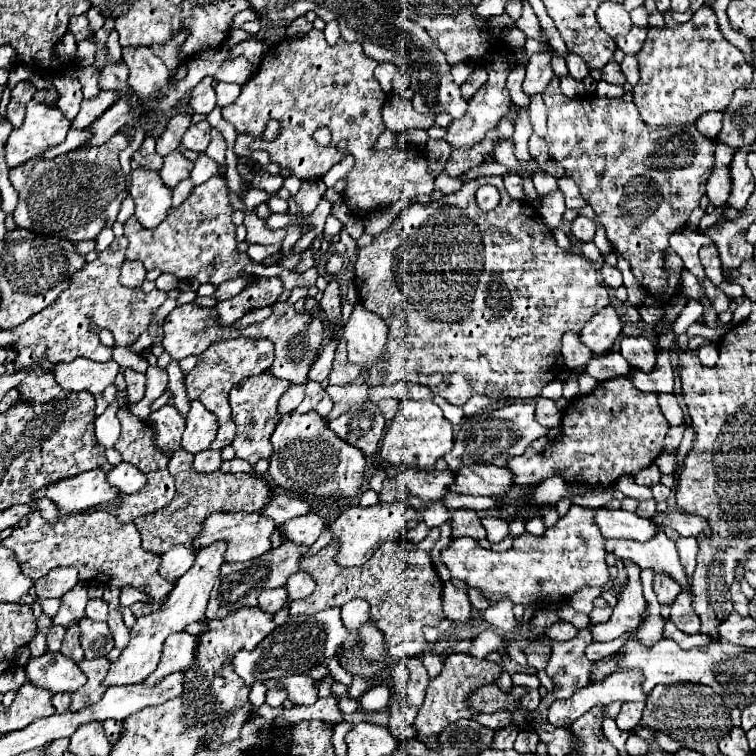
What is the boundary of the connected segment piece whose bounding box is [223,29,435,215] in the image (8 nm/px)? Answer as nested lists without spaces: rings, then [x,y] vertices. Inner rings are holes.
[[[311,29],[299,39],[285,39],[283,43],[273,43],[261,61],[255,77],[251,77],[245,85],[241,95],[237,97],[235,103],[223,107],[223,119],[229,121],[237,133],[245,135],[255,135],[255,141],[249,145],[251,151],[267,151],[277,165],[287,167],[297,175],[301,181],[303,179],[313,179],[313,177],[323,177],[327,171],[337,165],[343,159],[343,153],[337,151],[337,141],[345,139],[349,143],[349,153],[353,155],[355,163],[351,169],[350,175],[345,177],[347,186],[345,192],[342,192],[345,205],[353,215],[365,215],[369,211],[377,211],[381,207],[387,207],[399,199],[411,199],[415,195],[433,193],[433,181],[435,175],[427,169],[427,157],[425,153],[417,151],[373,151],[373,145],[377,137],[385,131],[383,119],[381,119],[381,109],[387,101],[387,95],[383,93],[379,81],[373,77],[375,67],[379,65],[377,61],[365,57],[363,47],[359,43],[347,43],[345,39],[339,39],[337,45],[329,45],[323,37],[323,31]],[[277,119],[281,121],[283,129],[281,135],[275,141],[263,141],[263,131],[267,121]],[[319,127],[329,127],[331,131],[331,143],[329,147],[319,147],[313,139],[313,131]]]

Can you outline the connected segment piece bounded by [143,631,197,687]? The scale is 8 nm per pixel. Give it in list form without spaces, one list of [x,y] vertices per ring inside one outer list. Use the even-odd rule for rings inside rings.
[[[185,631],[169,635],[165,641],[163,655],[161,655],[157,669],[143,683],[153,687],[153,685],[157,685],[157,681],[165,679],[169,673],[175,673],[175,671],[189,667],[193,663],[195,649],[197,649],[197,637],[195,635],[189,635]]]

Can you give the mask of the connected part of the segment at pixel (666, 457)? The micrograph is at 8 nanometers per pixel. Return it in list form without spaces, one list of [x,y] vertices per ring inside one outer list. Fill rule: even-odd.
[[[663,449],[663,453],[655,459],[655,463],[659,465],[659,471],[661,471],[663,475],[675,475],[675,473],[679,473],[681,465],[677,463],[675,453],[677,453],[677,449],[671,451],[671,453],[665,453],[665,449]]]

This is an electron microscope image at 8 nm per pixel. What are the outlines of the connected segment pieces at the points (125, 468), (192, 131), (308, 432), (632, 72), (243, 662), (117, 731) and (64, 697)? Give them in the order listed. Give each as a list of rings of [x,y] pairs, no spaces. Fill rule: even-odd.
[[[119,463],[117,467],[113,467],[107,473],[107,481],[109,481],[109,485],[117,487],[121,495],[131,495],[145,485],[147,477],[137,467],[133,467],[129,463]]]
[[[201,121],[197,125],[191,125],[187,129],[187,133],[183,135],[183,141],[181,145],[185,149],[191,149],[191,151],[197,151],[197,153],[203,153],[211,141],[209,137],[209,131],[211,131],[211,125],[207,121]]]
[[[291,411],[287,415],[281,415],[281,421],[271,435],[271,445],[273,457],[269,475],[275,479],[277,485],[307,497],[335,497],[337,505],[347,505],[357,497],[363,483],[365,455],[353,445],[341,441],[319,413],[301,415]]]
[[[625,55],[623,63],[621,63],[621,69],[627,77],[627,83],[635,85],[639,81],[639,65],[637,65],[637,59],[633,55]]]
[[[325,609],[315,615],[299,615],[295,619],[289,619],[287,625],[277,627],[271,635],[265,637],[265,641],[255,651],[239,651],[233,659],[235,673],[247,683],[253,685],[255,681],[267,681],[267,679],[279,679],[289,675],[303,675],[315,665],[319,665],[323,659],[337,655],[341,645],[347,639],[347,629],[341,623],[339,609]]]
[[[105,721],[103,727],[105,727],[105,737],[111,743],[115,743],[119,739],[119,735],[121,735],[121,721]]]
[[[55,693],[53,695],[53,705],[55,705],[57,713],[65,713],[71,705],[71,695],[69,693]]]

